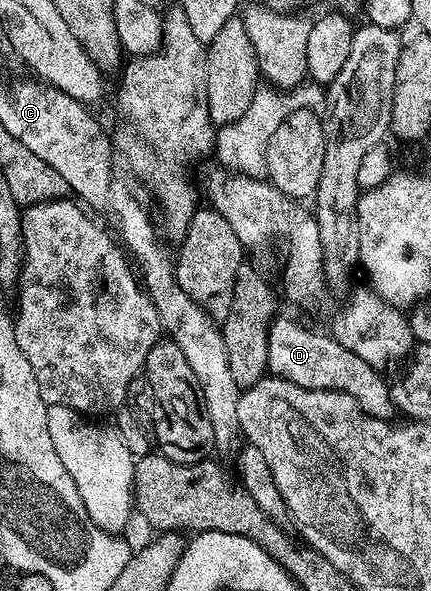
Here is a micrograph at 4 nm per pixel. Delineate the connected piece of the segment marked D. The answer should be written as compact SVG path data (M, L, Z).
M277 317L268 329L268 374L285 378L287 382L302 388L337 390L348 394L375 418L391 419L397 413L389 383L384 383L377 367L366 364L362 356L354 356L350 348L342 348L342 344L338 344L331 333L319 334L316 330L307 330L292 318Z

